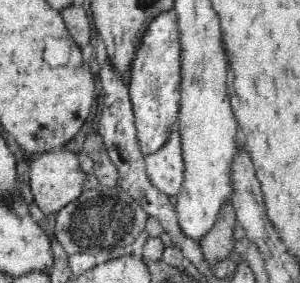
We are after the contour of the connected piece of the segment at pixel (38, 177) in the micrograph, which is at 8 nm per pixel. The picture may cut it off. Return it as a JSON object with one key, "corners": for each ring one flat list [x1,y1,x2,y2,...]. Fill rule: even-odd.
{"corners":[[66,149,38,153,29,165,29,185,35,205,43,214,57,214,60,209,82,195,86,172,82,171,78,158]]}

